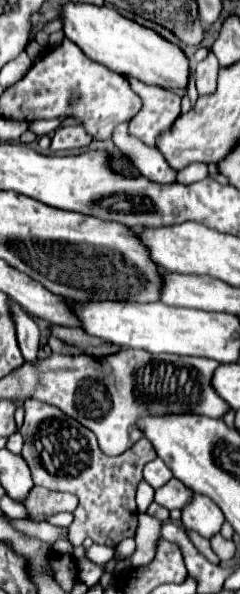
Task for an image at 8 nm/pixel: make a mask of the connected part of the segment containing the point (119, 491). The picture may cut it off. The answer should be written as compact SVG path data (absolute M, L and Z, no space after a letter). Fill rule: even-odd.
M38 400L24 402L24 424L20 434L24 436L22 456L32 470L34 484L70 492L80 500L68 534L72 546L80 546L84 538L92 538L96 544L108 544L114 548L122 538L134 536L138 516L134 502L136 486L142 480L144 464L156 458L156 450L148 438L140 438L128 448L128 452L108 458L98 448L92 430L84 428L56 406Z

